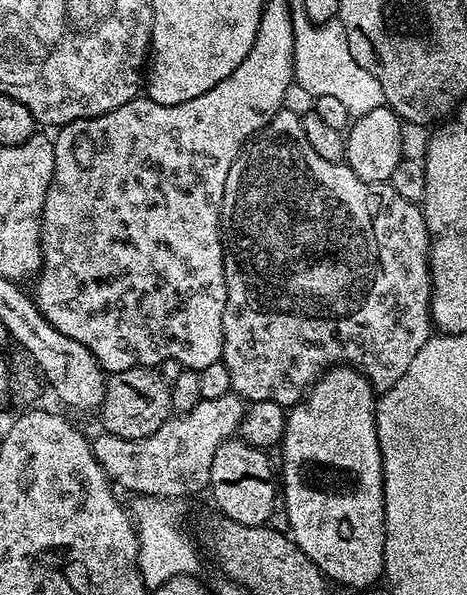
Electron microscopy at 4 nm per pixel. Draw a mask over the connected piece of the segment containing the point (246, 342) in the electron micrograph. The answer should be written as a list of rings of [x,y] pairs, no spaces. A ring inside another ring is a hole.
[[[282,107],[281,110],[262,127],[260,133],[246,144],[245,148],[241,150],[241,154],[235,159],[235,163],[231,163],[231,171],[227,171],[227,187],[223,187],[223,203],[221,204],[221,243],[225,247],[227,303],[223,307],[223,351],[221,352],[221,360],[224,361],[227,367],[227,375],[231,375],[232,392],[236,393],[237,396],[246,403],[270,401],[271,403],[279,403],[286,407],[292,407],[304,398],[305,394],[309,392],[309,388],[317,382],[318,377],[320,377],[325,370],[331,369],[335,365],[348,365],[354,369],[358,369],[358,371],[370,381],[374,390],[384,391],[390,389],[391,387],[395,387],[395,383],[399,383],[399,378],[403,376],[403,371],[407,371],[408,365],[411,364],[411,359],[415,359],[415,355],[419,355],[419,347],[423,347],[423,343],[427,343],[431,336],[431,314],[429,311],[429,303],[433,299],[433,276],[429,273],[429,250],[431,248],[431,242],[425,223],[425,214],[422,213],[420,204],[413,204],[407,199],[403,199],[403,196],[399,195],[399,192],[395,191],[389,183],[364,181],[363,179],[359,179],[359,175],[355,175],[355,171],[351,171],[349,165],[322,159],[319,154],[311,148],[311,143],[307,143],[307,135],[303,132],[303,123],[301,119],[302,114],[300,112],[292,113],[289,107]]]

